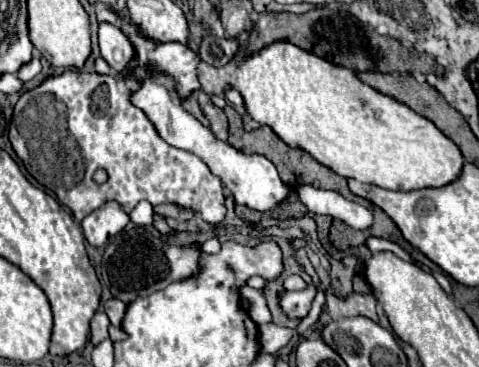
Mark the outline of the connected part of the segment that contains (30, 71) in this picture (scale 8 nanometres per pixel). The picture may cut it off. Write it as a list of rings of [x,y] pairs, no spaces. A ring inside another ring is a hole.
[[[34,52],[32,54],[32,60],[28,62],[28,64],[24,64],[24,66],[20,66],[20,70],[18,70],[18,80],[22,80],[22,82],[26,82],[26,80],[32,80],[38,72],[40,72],[40,58],[38,58],[38,52]]]

